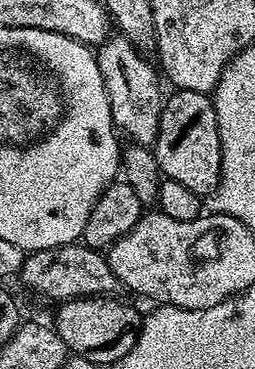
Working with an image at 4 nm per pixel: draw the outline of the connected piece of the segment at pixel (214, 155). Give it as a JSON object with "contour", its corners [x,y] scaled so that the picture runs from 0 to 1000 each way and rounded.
{"contour":[[[682,241],[678,257],[643,268],[624,325],[624,358],[596,390],[600,425],[616,431],[624,455],[647,482],[718,499],[718,509],[749,509],[749,520],[804,531],[847,518],[851,493],[867,485],[867,371],[859,369],[859,325],[835,290],[824,257]]]}

